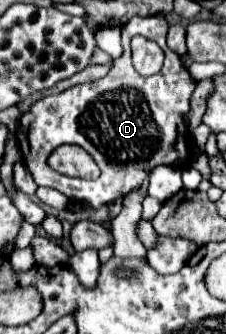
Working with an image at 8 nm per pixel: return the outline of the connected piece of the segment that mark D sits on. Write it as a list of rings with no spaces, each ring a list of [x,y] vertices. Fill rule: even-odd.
[[[132,17],[122,27],[122,49],[124,53],[112,61],[106,77],[94,83],[82,83],[70,87],[58,95],[48,95],[32,103],[28,113],[20,117],[18,145],[22,159],[32,173],[34,181],[44,187],[62,191],[68,199],[86,203],[90,207],[108,205],[130,191],[138,189],[148,169],[158,165],[184,165],[188,151],[188,129],[184,115],[190,109],[190,95],[194,91],[194,79],[174,51],[166,45],[168,23],[164,17]],[[142,35],[156,41],[166,59],[156,75],[142,77],[132,67],[130,39]],[[62,143],[76,143],[84,147],[100,167],[96,181],[72,179],[56,173],[48,165],[50,153]]]

